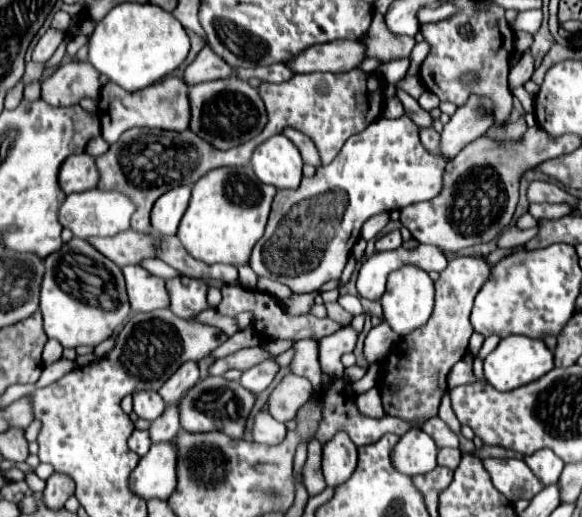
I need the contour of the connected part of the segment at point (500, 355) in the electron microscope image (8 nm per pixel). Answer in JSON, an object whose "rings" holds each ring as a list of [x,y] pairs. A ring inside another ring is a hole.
{"rings":[[[511,335],[507,339],[501,339],[497,349],[485,357],[483,365],[485,381],[491,383],[497,391],[511,391],[531,381],[537,381],[551,369],[553,369],[553,353],[547,349],[547,345],[541,339],[531,339],[523,335]]]}

